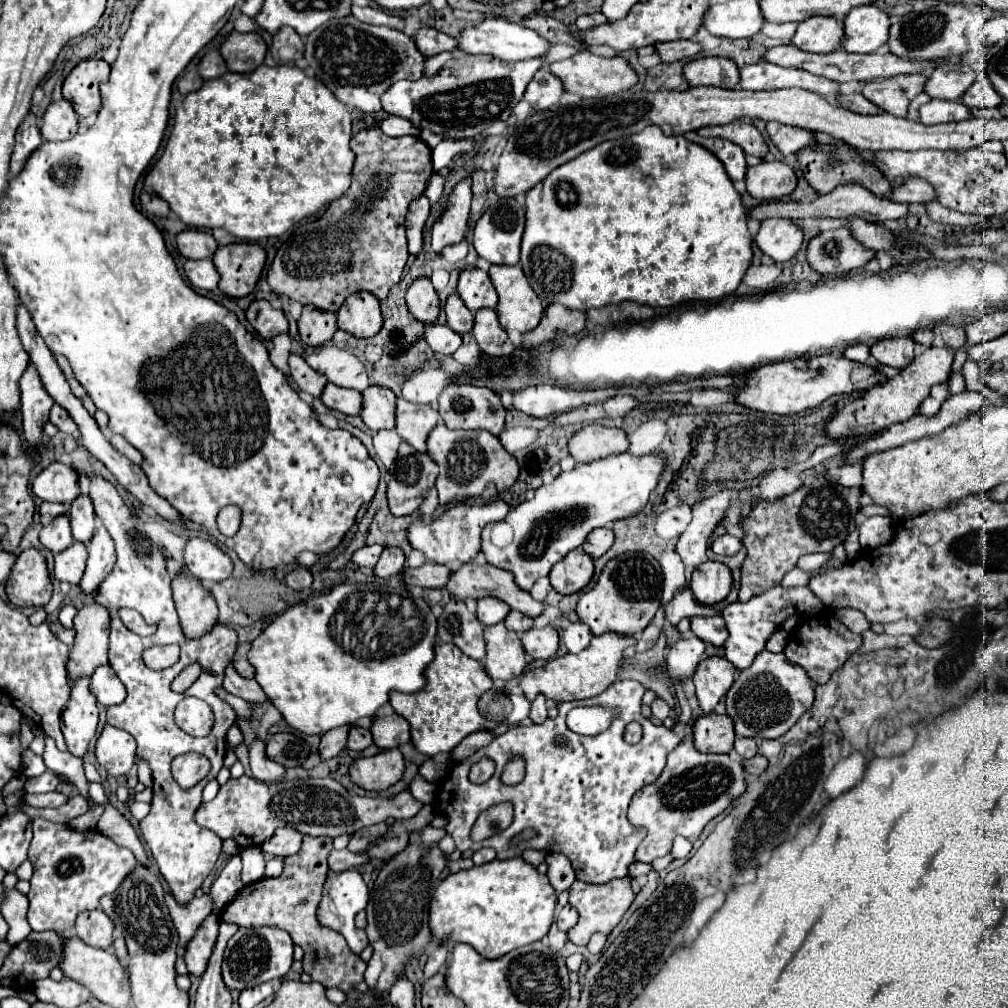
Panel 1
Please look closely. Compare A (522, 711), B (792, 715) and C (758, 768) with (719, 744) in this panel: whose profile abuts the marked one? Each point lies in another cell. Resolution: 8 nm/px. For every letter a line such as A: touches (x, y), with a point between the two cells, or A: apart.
A: apart
B: touches (733, 723)
C: apart

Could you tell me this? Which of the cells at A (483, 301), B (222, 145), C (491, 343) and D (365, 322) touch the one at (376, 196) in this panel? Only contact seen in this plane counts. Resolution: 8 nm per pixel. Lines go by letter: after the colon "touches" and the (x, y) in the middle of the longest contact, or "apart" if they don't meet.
A: apart
B: touches (339, 195)
C: apart
D: touches (360, 291)

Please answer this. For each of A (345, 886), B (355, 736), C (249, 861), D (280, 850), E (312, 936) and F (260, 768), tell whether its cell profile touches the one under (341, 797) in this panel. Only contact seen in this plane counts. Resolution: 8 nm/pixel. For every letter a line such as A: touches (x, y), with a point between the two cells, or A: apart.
A: apart
B: apart
C: touches (250, 846)
D: touches (279, 827)
E: touches (318, 836)
F: touches (267, 783)

